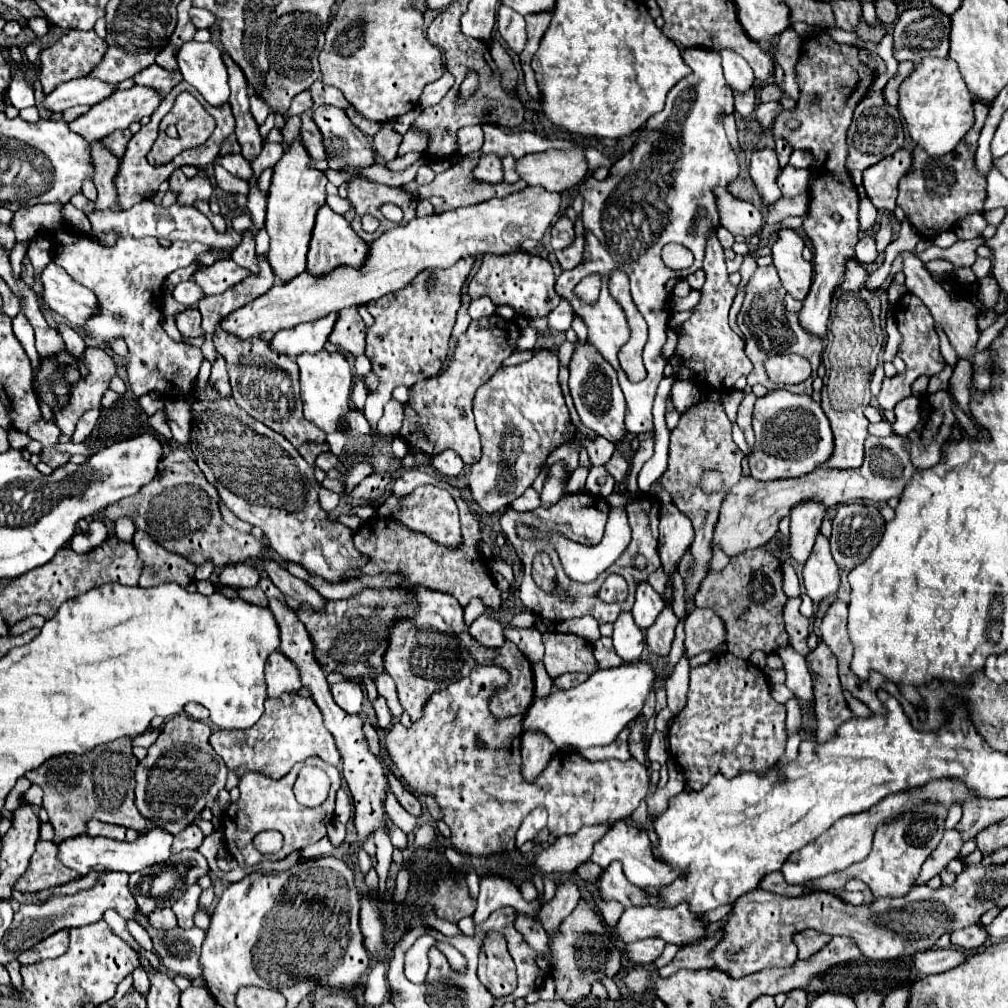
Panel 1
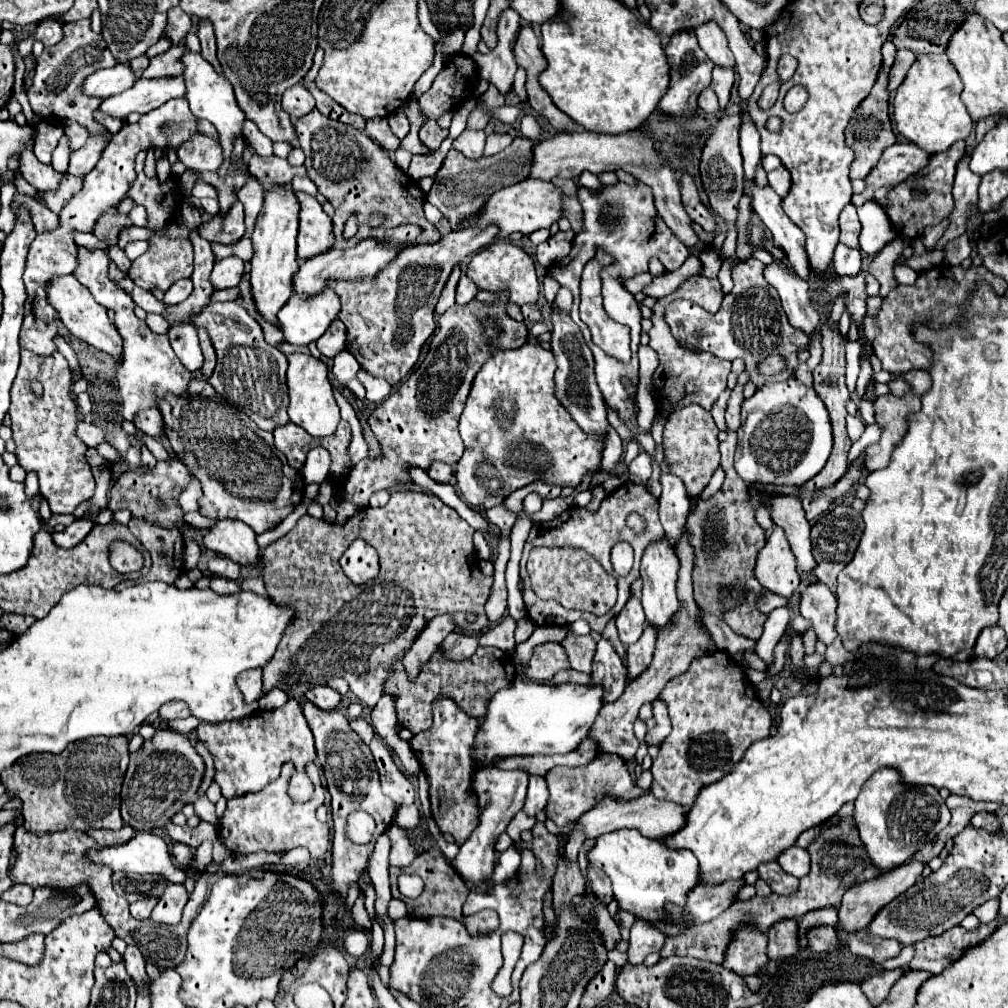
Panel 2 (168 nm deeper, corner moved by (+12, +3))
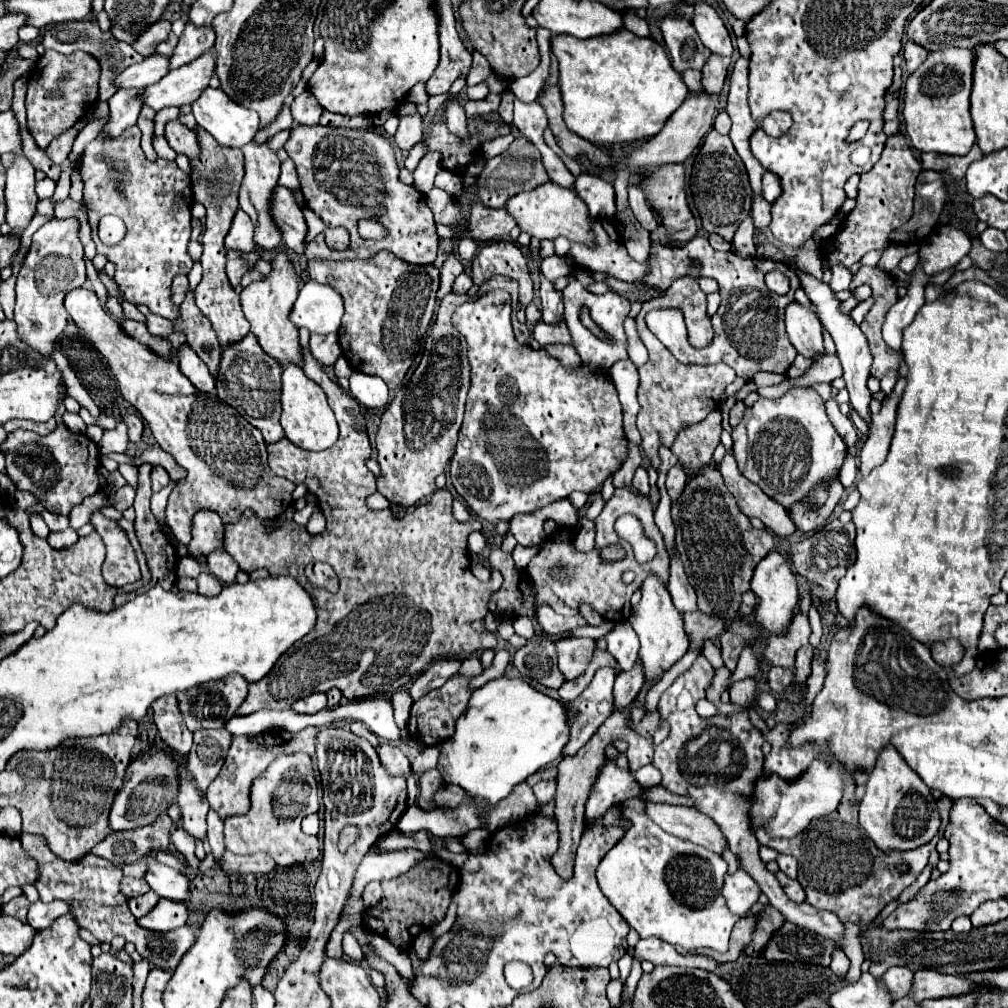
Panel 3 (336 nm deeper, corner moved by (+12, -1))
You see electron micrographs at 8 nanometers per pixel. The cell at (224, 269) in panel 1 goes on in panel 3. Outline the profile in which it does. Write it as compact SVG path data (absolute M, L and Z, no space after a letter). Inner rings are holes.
M227 261L227 277L231 281L233 287L237 287L241 283L241 277L251 269L251 263L245 261Z

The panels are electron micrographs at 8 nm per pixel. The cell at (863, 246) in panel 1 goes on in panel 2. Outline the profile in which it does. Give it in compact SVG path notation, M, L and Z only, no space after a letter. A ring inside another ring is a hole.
M837 245L835 249L835 257L833 257L833 269L837 275L857 275L857 271L861 271L861 251L847 247L847 245Z

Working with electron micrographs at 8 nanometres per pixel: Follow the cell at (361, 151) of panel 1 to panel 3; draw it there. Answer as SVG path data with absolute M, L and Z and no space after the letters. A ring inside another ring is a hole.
M297 125L285 143L285 151L297 167L307 207L315 211L327 227L345 227L349 231L349 247L345 251L329 249L325 235L319 233L307 243L307 257L369 259L377 251L387 249L409 265L431 265L435 261L439 237L435 233L433 213L425 197L415 191L413 185L399 181L395 151L385 135L363 129ZM361 219L381 223L387 235L375 243L359 237L357 223Z

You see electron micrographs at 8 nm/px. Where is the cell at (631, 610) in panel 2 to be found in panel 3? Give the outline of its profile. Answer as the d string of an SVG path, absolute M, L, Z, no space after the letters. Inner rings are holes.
M627 621L617 623L615 629L605 639L609 645L607 651L615 657L621 671L633 669L633 665L637 663L637 651L639 651L639 643L637 643L637 635L633 635L633 627L629 627Z

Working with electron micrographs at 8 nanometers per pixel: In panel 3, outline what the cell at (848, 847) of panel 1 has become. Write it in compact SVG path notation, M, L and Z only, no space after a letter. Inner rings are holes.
M779 855L779 857L777 857L777 863L779 863L779 869L781 869L785 875L789 875L791 879L797 877L797 861L795 861L793 855Z

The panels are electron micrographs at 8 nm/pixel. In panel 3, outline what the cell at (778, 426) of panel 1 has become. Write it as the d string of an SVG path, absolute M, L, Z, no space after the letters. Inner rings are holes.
M791 387L783 397L779 399L763 399L759 397L753 407L747 407L743 413L743 421L739 425L739 431L733 429L733 451L739 463L739 471L755 485L763 489L765 495L769 495L773 501L783 505L785 509L791 509L799 501L807 501L811 509L819 509L827 501L827 489L825 497L809 497L813 491L825 481L837 477L843 459L847 455L847 447L843 439L833 431L833 425L829 423L829 417L825 415L825 401L813 391L811 387ZM737 435L747 435L747 445L745 445L745 457L743 449L737 449Z

